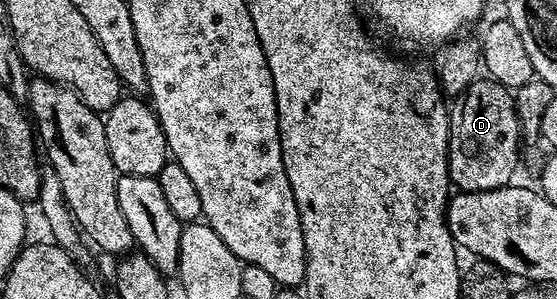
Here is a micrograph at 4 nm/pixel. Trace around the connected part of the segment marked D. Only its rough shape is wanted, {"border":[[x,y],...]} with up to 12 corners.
{"border":[[479,78],[449,114],[449,182],[506,187],[523,144],[513,92]]}

